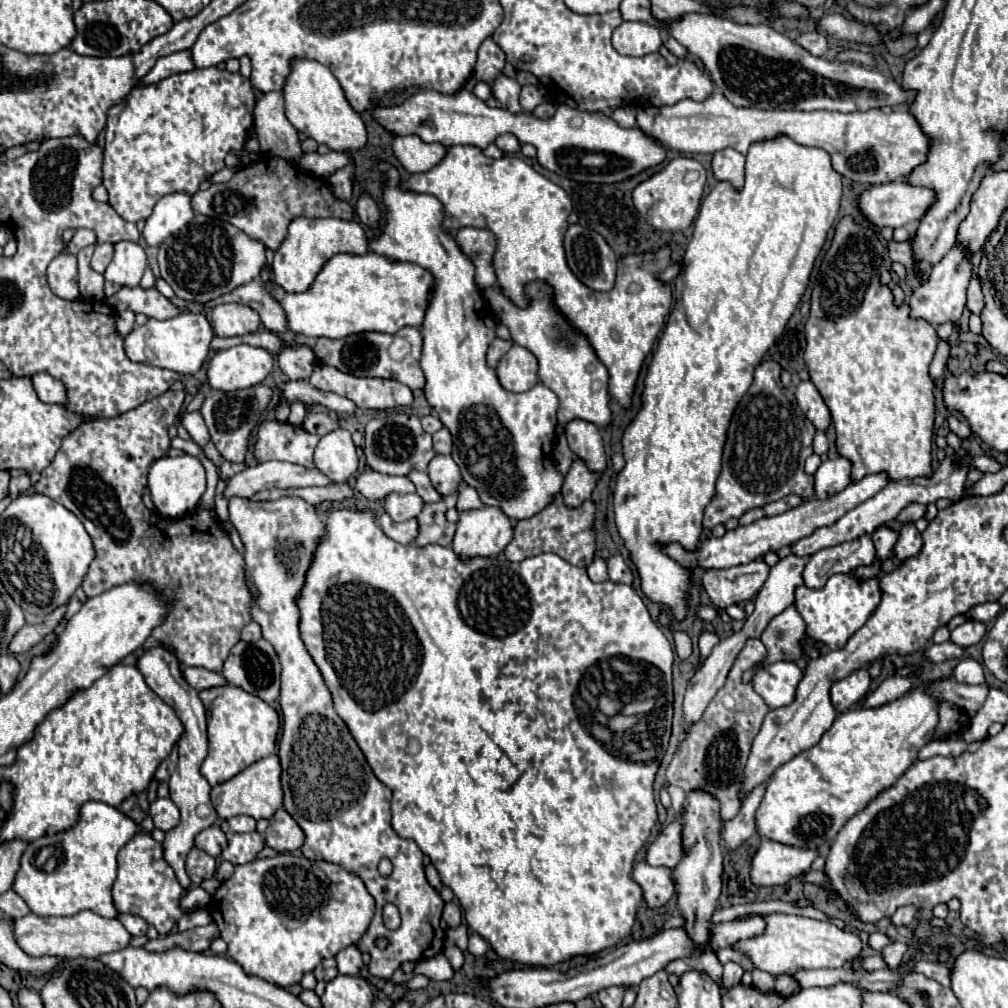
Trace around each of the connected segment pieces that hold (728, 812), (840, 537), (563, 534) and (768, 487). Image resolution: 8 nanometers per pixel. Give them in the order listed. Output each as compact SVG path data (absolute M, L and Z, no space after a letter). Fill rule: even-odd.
M748 638L732 670L728 672L726 684L710 700L700 722L692 726L688 738L680 744L680 750L674 754L666 772L668 784L680 786L684 792L702 788L708 790L712 796L716 796L722 804L720 810L722 820L734 818L740 810L740 800L736 792L742 784L744 764L748 760L752 740L760 732L762 720L770 710L750 684L742 684L742 674L752 666L756 666L758 662L762 662L764 658L766 658L766 646L758 638Z
M968 456L968 460L964 458L944 458L940 462L940 466L934 470L932 478L914 478L914 480L900 480L900 482L888 482L876 496L872 496L870 500L862 502L860 506L856 506L854 510L846 512L838 522L834 522L832 526L824 526L824 528L816 528L810 536L806 538L800 538L798 542L794 542L790 548L792 548L792 554L796 556L812 556L814 552L822 550L822 548L828 548L828 546L838 546L842 542L850 542L850 540L856 540L860 536L866 536L866 534L872 534L876 528L880 528L882 524L894 520L900 510L904 506L908 506L910 502L922 502L922 504L930 504L930 502L936 502L940 498L946 498L946 500L960 500L964 496L964 482L966 482L966 474L968 474L968 466L974 464L978 470L984 470L984 472L998 472L1002 466L988 458L988 456L980 456L980 458L974 458L974 456Z
M556 496L552 506L536 514L536 518L516 522L514 538L506 546L504 554L510 562L522 562L526 558L552 552L552 554L558 554L562 560L570 562L572 566L588 568L594 560L594 528L592 526L594 526L594 504L592 502L584 502L584 506L572 510L564 506L560 496Z
M774 360L760 362L750 390L732 414L716 494L704 510L704 528L740 518L750 508L764 506L788 494L796 494L804 500L814 498L814 478L804 474L804 460L812 454L816 428L798 408L796 398L782 388L776 374L780 374L780 366Z

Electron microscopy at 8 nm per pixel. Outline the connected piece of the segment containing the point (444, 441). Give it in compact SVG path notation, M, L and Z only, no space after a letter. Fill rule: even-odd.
M442 428L442 430L438 430L438 432L434 434L434 452L448 456L450 450L452 450L450 432L448 432L448 428Z

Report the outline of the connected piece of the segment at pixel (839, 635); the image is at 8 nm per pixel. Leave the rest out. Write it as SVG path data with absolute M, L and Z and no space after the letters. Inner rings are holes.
M834 574L828 580L828 584L820 590L798 586L794 606L806 622L808 638L826 644L830 650L840 650L848 642L848 638L866 624L870 614L876 610L878 602L880 602L878 578L856 580L850 574Z

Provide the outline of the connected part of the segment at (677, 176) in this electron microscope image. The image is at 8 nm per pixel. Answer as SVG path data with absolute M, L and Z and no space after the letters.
M676 158L666 168L650 176L646 182L634 188L632 200L636 210L646 218L646 222L658 230L676 232L684 230L694 222L694 216L700 208L700 198L706 182L704 166L694 158Z

